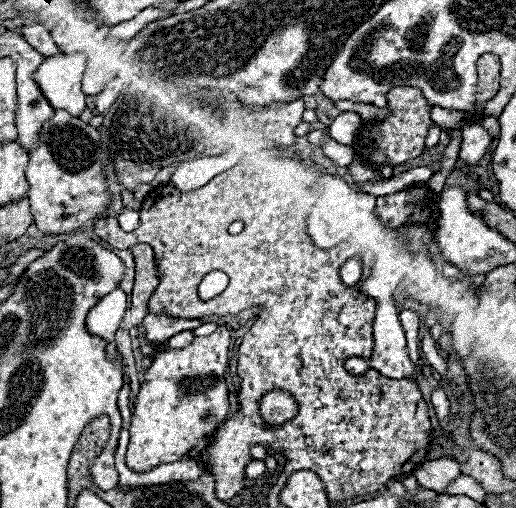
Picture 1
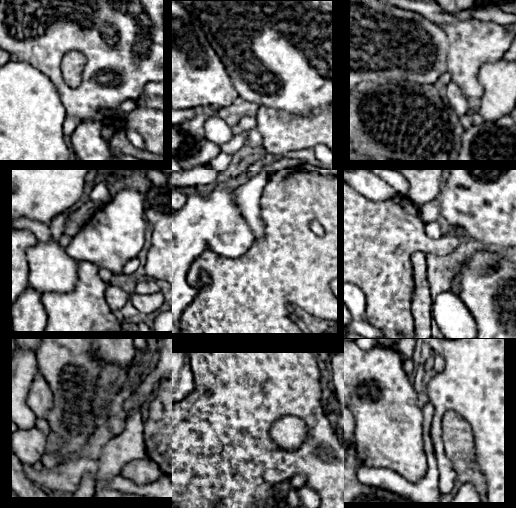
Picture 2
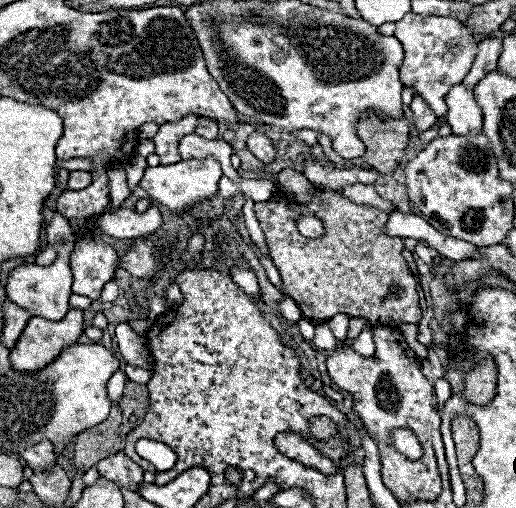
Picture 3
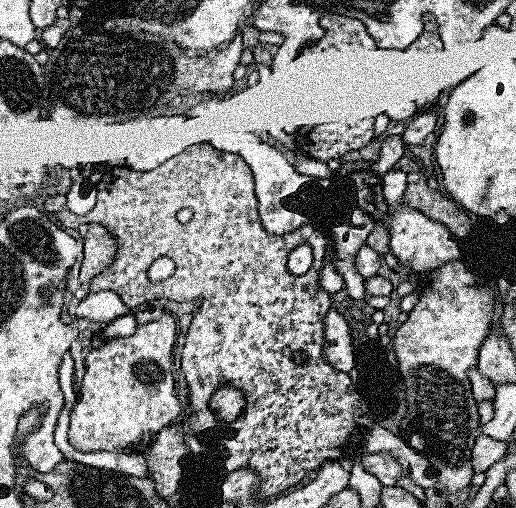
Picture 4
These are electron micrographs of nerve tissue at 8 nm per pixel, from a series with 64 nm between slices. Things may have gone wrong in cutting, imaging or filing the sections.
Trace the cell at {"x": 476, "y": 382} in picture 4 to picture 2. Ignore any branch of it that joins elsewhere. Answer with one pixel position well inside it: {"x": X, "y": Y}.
{"x": 40, "y": 399}

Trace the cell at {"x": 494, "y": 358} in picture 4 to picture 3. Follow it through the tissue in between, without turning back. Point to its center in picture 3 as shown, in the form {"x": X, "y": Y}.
{"x": 16, "y": 318}

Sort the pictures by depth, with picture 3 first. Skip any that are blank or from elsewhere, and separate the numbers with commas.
3, 2, 1, 4

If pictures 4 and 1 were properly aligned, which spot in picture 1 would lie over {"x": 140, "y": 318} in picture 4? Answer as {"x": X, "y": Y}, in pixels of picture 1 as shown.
{"x": 193, "y": 331}

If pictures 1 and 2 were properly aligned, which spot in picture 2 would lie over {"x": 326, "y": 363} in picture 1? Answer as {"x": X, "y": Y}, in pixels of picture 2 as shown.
{"x": 237, "y": 387}

